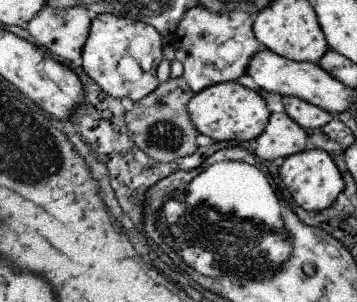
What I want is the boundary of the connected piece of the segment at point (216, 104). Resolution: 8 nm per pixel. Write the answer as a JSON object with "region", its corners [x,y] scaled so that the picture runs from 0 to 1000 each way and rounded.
{"region":[[[622,272],[580,288],[543,311],[527,338],[524,364],[543,421],[560,444],[583,447],[605,467],[700,467],[737,434],[759,371],[745,334],[717,298],[695,295],[664,272]]]}

